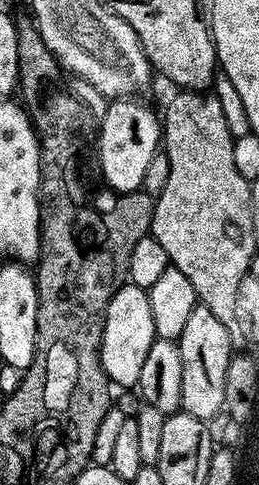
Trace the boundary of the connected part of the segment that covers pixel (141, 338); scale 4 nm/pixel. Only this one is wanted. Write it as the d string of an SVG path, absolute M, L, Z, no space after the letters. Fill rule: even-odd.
M122 285L108 304L106 322L102 326L102 367L115 387L137 387L144 360L148 360L148 348L152 348L155 340L152 308L148 308L146 291L138 286Z

